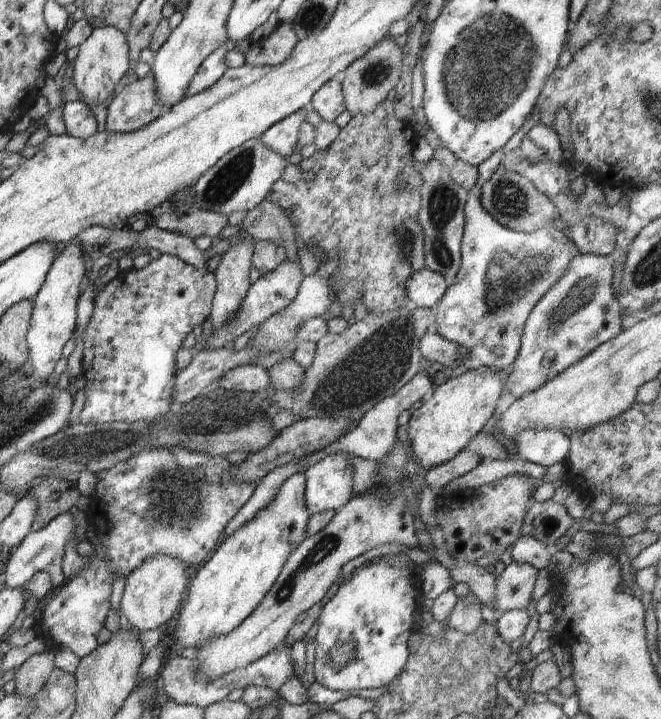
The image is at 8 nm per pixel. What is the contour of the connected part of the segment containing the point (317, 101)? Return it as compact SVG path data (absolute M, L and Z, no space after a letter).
M341 78L329 80L319 88L309 102L308 108L318 112L324 121L334 122L336 117L346 110Z

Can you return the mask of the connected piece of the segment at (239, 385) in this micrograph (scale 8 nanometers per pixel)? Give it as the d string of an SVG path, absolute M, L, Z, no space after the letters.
M254 365L236 366L214 382L214 387L247 393L264 393L270 385L267 369Z

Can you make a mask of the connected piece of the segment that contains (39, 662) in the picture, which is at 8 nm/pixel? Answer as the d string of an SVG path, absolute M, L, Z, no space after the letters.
M52 649L40 654L30 656L22 666L17 668L15 675L15 692L20 696L30 696L34 700L35 696L42 690L46 679L52 674L52 669L56 667Z

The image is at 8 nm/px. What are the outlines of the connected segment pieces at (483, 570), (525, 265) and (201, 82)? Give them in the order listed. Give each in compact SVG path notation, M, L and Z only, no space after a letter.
M459 562L458 566L454 566L449 572L455 584L459 582L468 584L478 601L496 612L497 609L494 608L496 580L486 567L476 566L474 563Z
M503 148L494 152L488 160L484 160L477 166L478 182L470 190L467 202L464 204L466 222L464 222L464 236L461 242L460 270L456 274L456 280L446 289L444 296L436 304L435 321L438 324L440 336L450 340L453 344L464 347L469 354L477 356L482 366L508 373L518 356L523 328L529 314L542 300L542 296L564 276L577 249L571 239L553 226L538 229L533 233L523 233L502 226L484 210L480 202L482 186L490 180L500 166L504 152L506 150Z
M231 43L222 44L218 50L214 50L204 62L200 64L198 72L188 84L188 90L184 92L184 98L190 98L200 92L204 92L210 86L214 86L226 72L226 52L231 48Z

